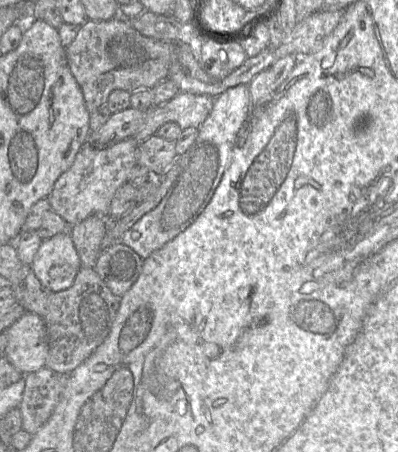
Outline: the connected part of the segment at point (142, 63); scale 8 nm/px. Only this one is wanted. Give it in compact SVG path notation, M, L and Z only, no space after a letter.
M116 16L107 21L87 20L80 26L74 41L65 49L69 69L82 90L86 108L91 114L101 105L107 105L108 97L114 90L121 89L132 94L141 89L152 89L168 79L173 48L173 42L146 37L135 30L127 19Z

